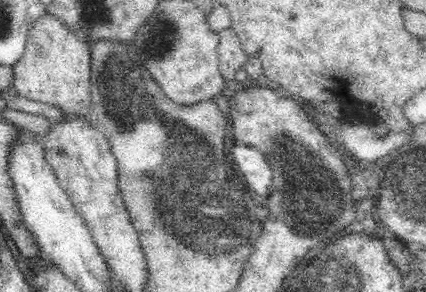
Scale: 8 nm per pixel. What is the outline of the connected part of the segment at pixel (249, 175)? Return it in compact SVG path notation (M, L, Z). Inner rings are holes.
M237 143L232 148L232 154L248 186L262 198L269 196L273 181L273 168L266 155L259 148Z

